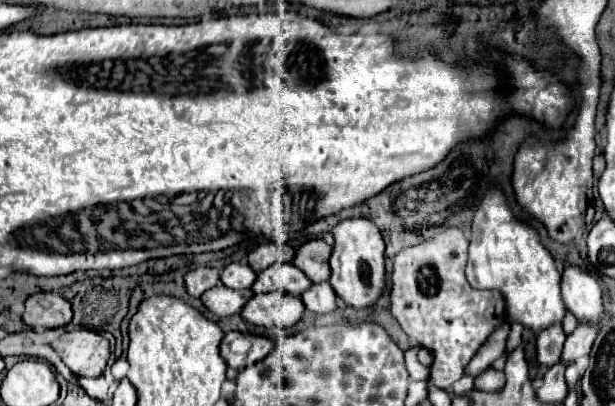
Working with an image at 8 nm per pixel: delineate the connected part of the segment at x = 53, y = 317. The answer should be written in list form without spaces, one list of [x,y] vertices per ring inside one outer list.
[[[35,293],[25,301],[23,321],[35,331],[69,325],[71,317],[73,313],[69,301],[65,301],[57,293]]]

